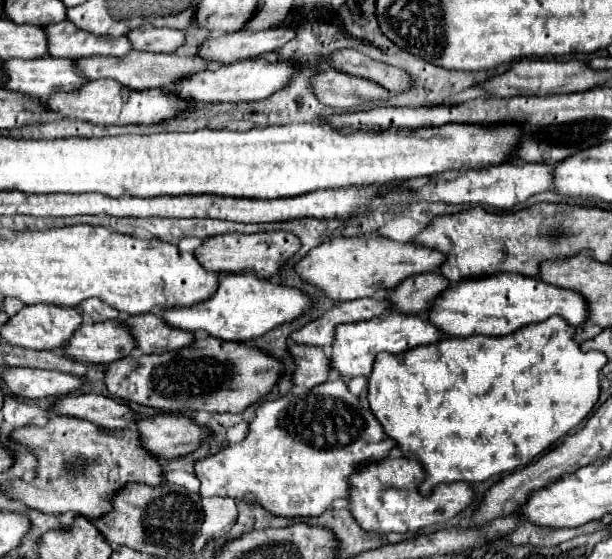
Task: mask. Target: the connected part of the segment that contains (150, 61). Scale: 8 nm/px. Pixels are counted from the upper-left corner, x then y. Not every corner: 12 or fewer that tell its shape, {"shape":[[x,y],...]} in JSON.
{"shape":[[88,56],[86,80],[110,78],[132,90],[166,88],[208,68],[198,56]]}

